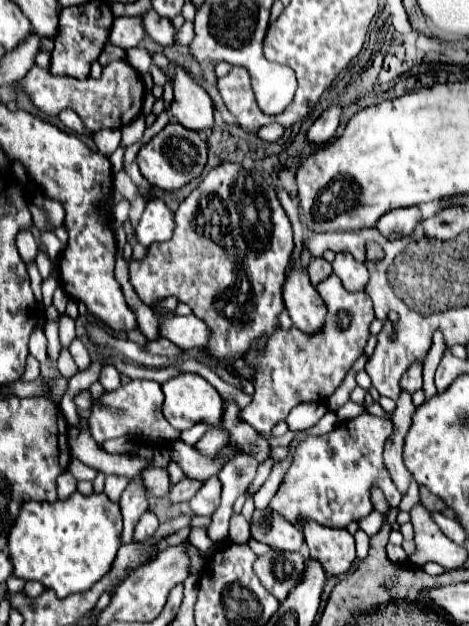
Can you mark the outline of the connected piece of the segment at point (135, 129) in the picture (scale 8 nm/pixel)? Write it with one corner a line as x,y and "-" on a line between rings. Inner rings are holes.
144,115
136,117
128,127
122,129
122,147
130,147
132,143
138,143
144,135
144,129
146,129
146,123
144,123

